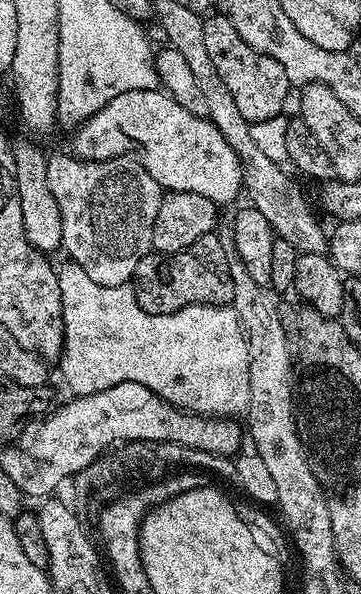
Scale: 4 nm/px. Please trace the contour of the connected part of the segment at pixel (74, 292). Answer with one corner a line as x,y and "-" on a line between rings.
72,260
57,270
63,300
65,349
59,367
74,395
95,394
124,382
146,386
165,402
191,414
241,416
249,409
249,353
243,324
229,306
184,306
173,314
148,314
139,308
132,285
95,284

